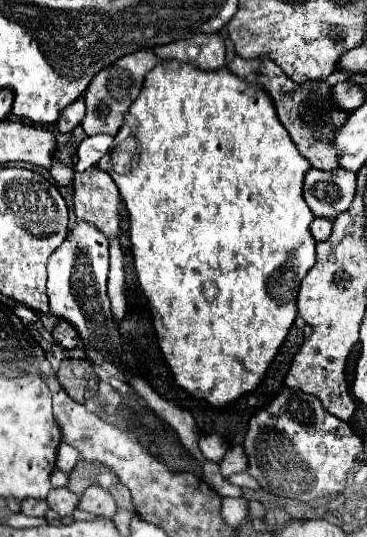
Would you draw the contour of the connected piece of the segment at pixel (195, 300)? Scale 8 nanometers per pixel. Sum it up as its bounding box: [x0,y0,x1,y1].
[98,61,316,409]

